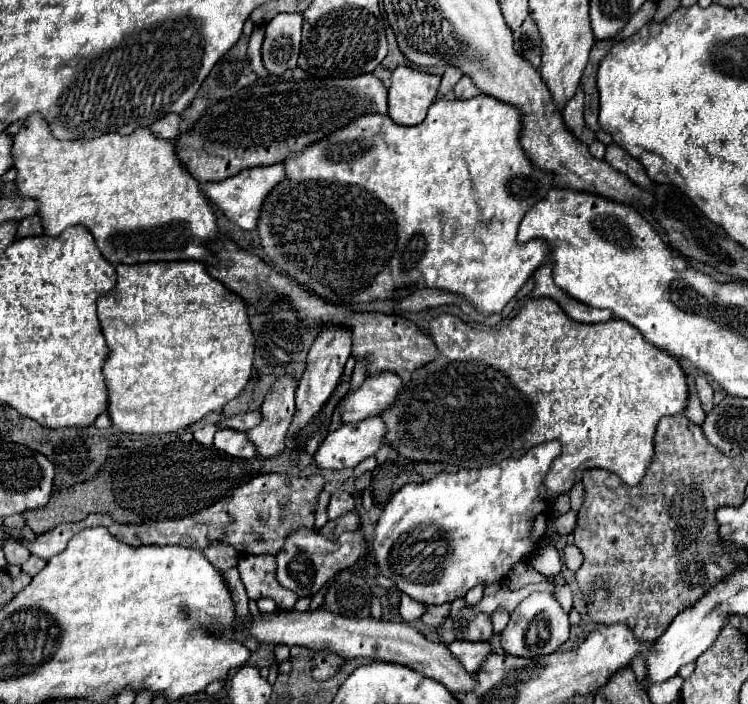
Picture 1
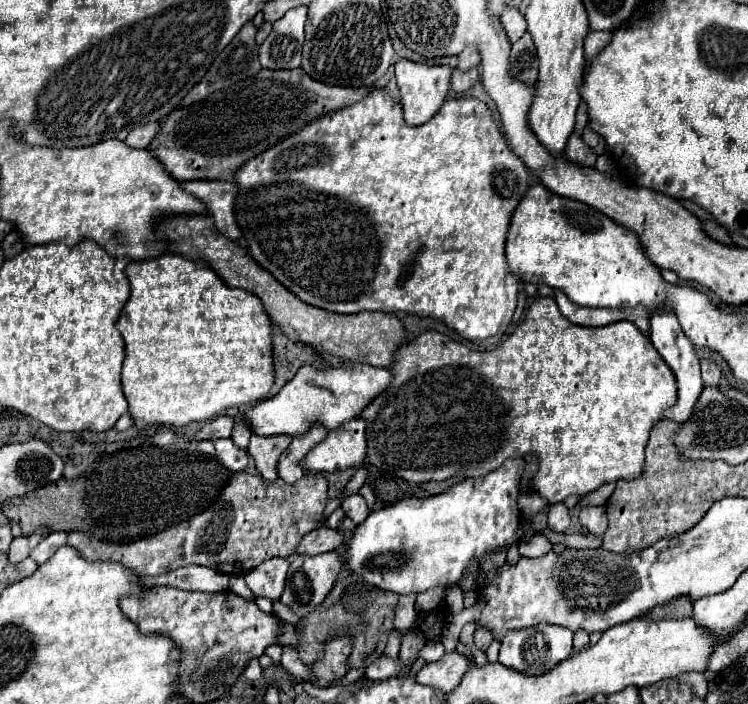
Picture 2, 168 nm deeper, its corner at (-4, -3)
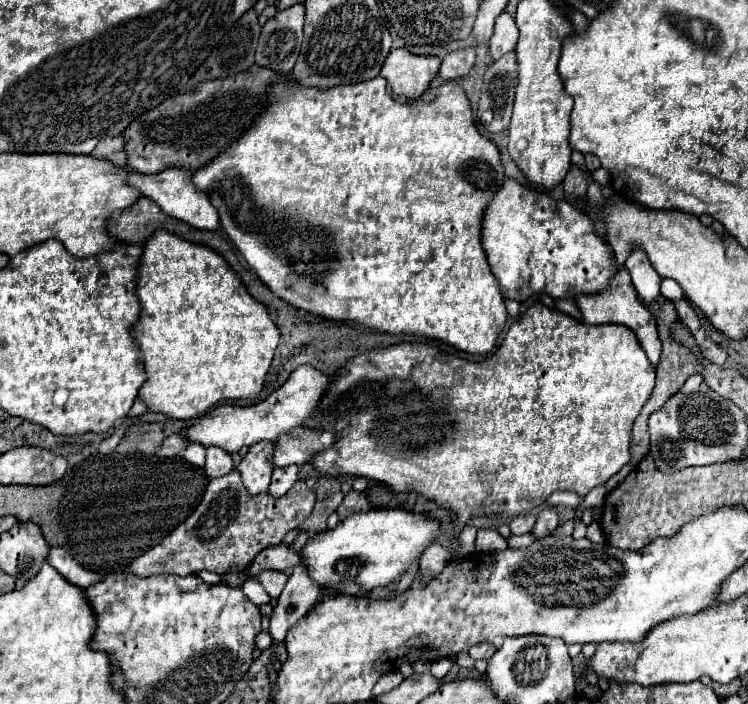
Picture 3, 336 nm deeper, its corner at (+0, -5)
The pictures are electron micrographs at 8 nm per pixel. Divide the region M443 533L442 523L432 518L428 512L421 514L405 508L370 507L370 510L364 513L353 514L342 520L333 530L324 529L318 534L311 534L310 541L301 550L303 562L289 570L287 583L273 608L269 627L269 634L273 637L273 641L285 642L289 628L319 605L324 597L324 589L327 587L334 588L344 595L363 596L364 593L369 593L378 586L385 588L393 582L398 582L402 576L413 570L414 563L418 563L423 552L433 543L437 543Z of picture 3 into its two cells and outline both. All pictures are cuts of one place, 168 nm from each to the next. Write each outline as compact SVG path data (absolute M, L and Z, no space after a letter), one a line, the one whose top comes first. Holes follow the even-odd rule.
M370 507L370 510L364 513L353 514L342 520L333 530L324 529L318 534L311 534L310 541L301 550L302 566L306 566L310 578L324 588L334 588L344 595L363 596L378 586L385 588L393 582L398 582L402 576L411 572L423 552L433 543L437 543L443 533L442 523L432 518L428 512L421 514L405 508Z
M302 563L289 570L287 583L270 619L269 634L273 641L285 642L289 628L319 605L324 589L310 578L309 570Z

